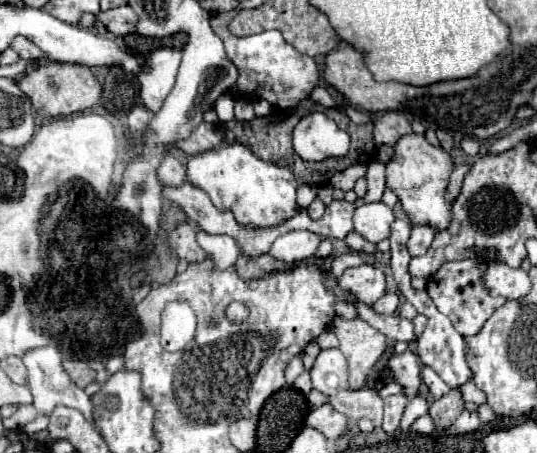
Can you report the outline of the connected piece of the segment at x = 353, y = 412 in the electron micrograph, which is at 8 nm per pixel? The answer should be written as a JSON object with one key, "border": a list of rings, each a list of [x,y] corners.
{"border":[[[363,388],[357,392],[341,390],[335,396],[327,396],[327,394],[319,394],[319,390],[311,390],[307,394],[307,400],[311,406],[323,406],[323,404],[335,406],[335,410],[345,414],[351,422],[357,422],[359,418],[367,416],[379,428],[383,420],[383,398],[373,388]]]}

